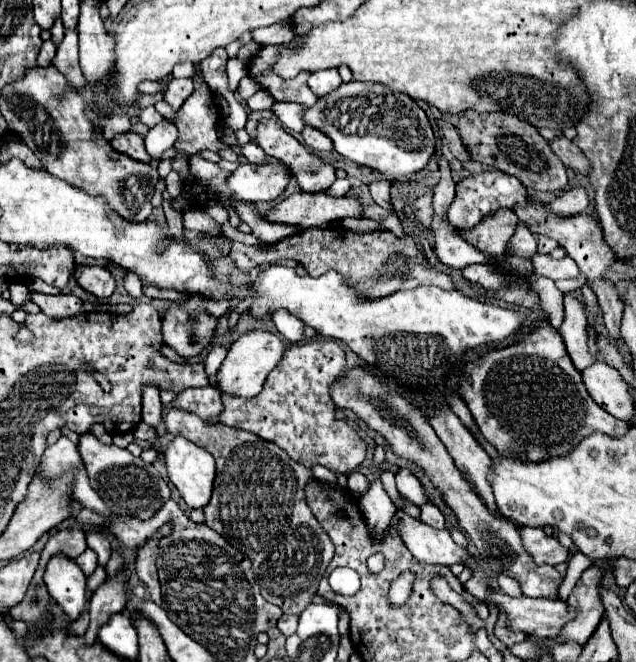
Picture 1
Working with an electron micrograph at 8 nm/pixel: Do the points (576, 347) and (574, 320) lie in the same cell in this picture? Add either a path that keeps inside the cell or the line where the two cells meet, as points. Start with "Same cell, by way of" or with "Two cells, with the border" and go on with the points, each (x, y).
Same cell, by way of (575, 333)

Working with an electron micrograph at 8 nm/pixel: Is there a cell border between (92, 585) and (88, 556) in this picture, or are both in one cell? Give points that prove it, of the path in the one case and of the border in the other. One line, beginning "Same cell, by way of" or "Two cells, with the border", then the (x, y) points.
Two cells, with the border (88, 578), (93, 574), (95, 569), (98, 567), (98, 564)

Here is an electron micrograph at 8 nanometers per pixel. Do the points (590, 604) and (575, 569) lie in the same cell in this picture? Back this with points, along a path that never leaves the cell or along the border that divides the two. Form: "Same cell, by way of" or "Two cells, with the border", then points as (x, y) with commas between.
Two cells, with the border (567, 602), (575, 585), (581, 579), (583, 571), (586, 571), (593, 564)

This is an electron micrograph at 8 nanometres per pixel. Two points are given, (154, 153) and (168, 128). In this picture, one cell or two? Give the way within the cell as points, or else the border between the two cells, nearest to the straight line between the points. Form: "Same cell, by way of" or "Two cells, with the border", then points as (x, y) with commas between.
Same cell, by way of (163, 141)

